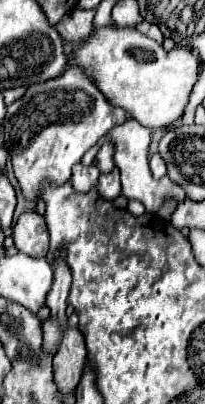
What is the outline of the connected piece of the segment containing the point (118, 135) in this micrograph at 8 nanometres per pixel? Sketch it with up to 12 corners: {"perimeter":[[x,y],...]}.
{"perimeter":[[134,118],[116,126],[104,142],[116,144],[122,194],[158,214],[166,200],[182,202],[184,188],[148,168],[150,130]]}

